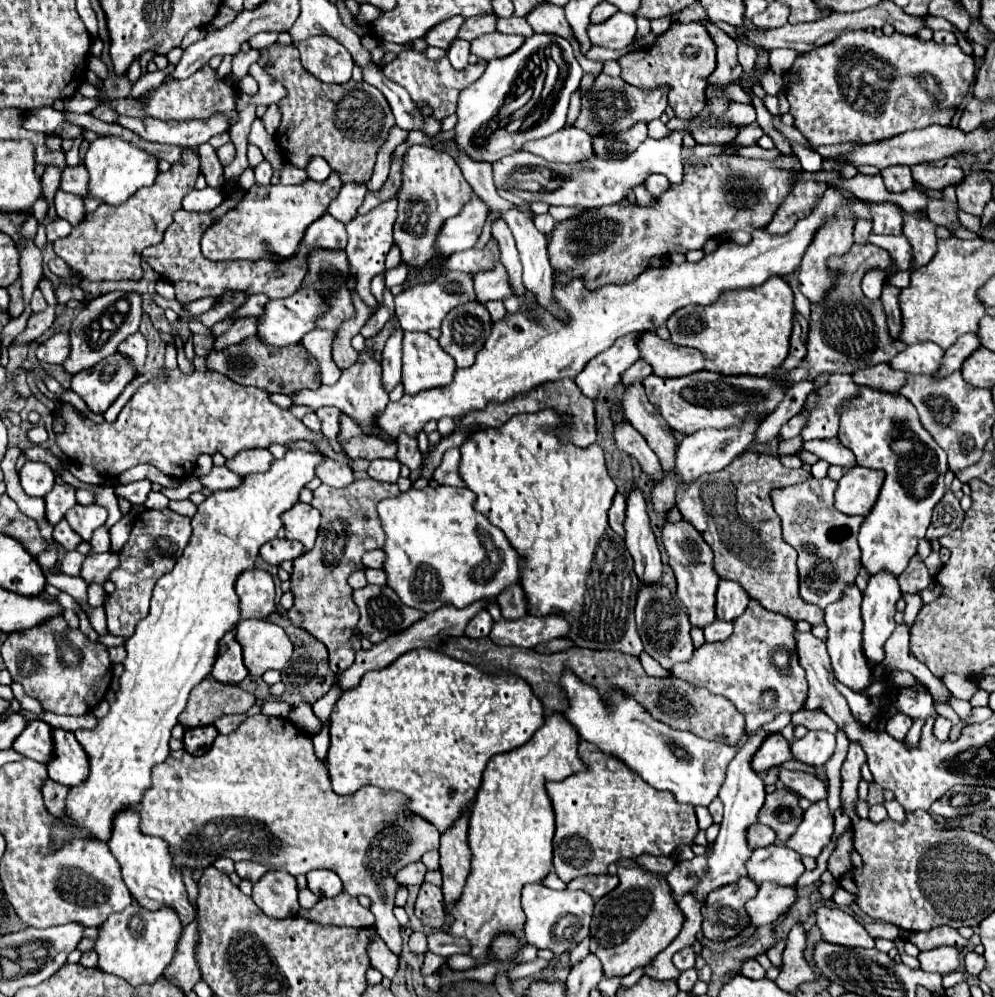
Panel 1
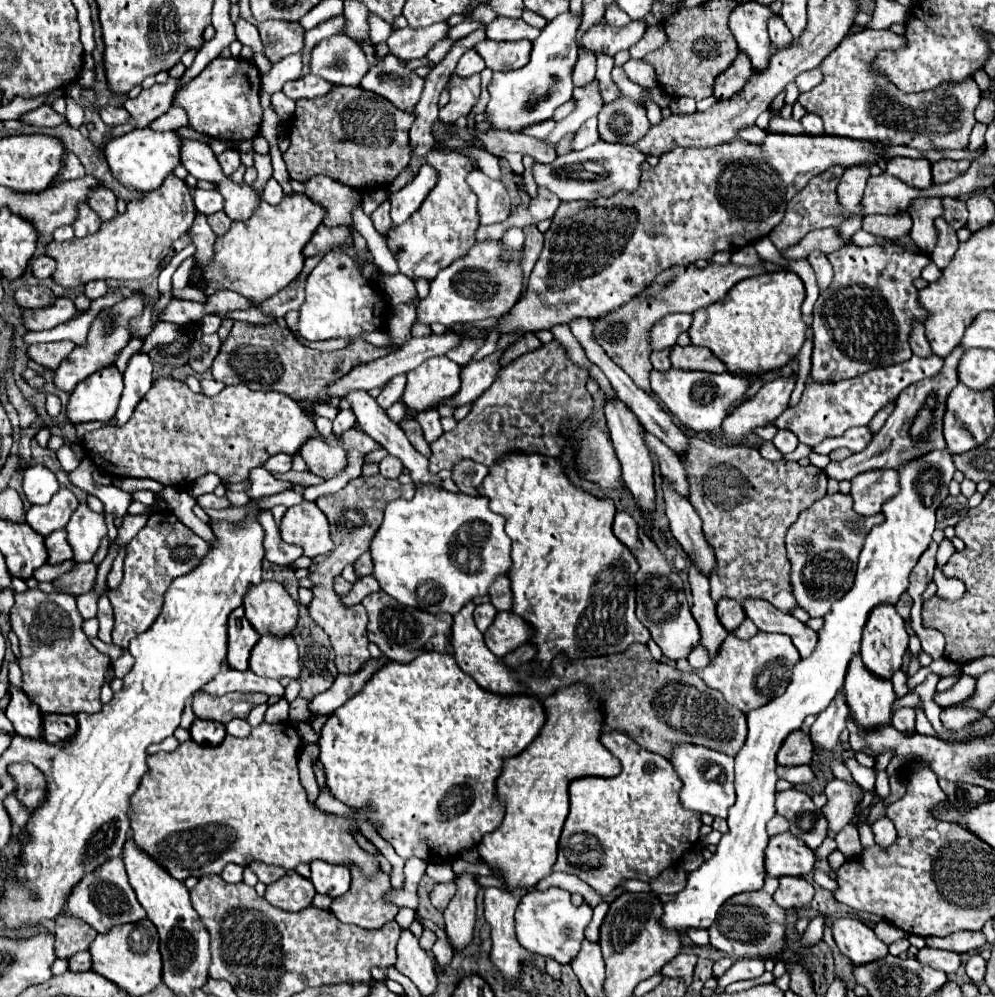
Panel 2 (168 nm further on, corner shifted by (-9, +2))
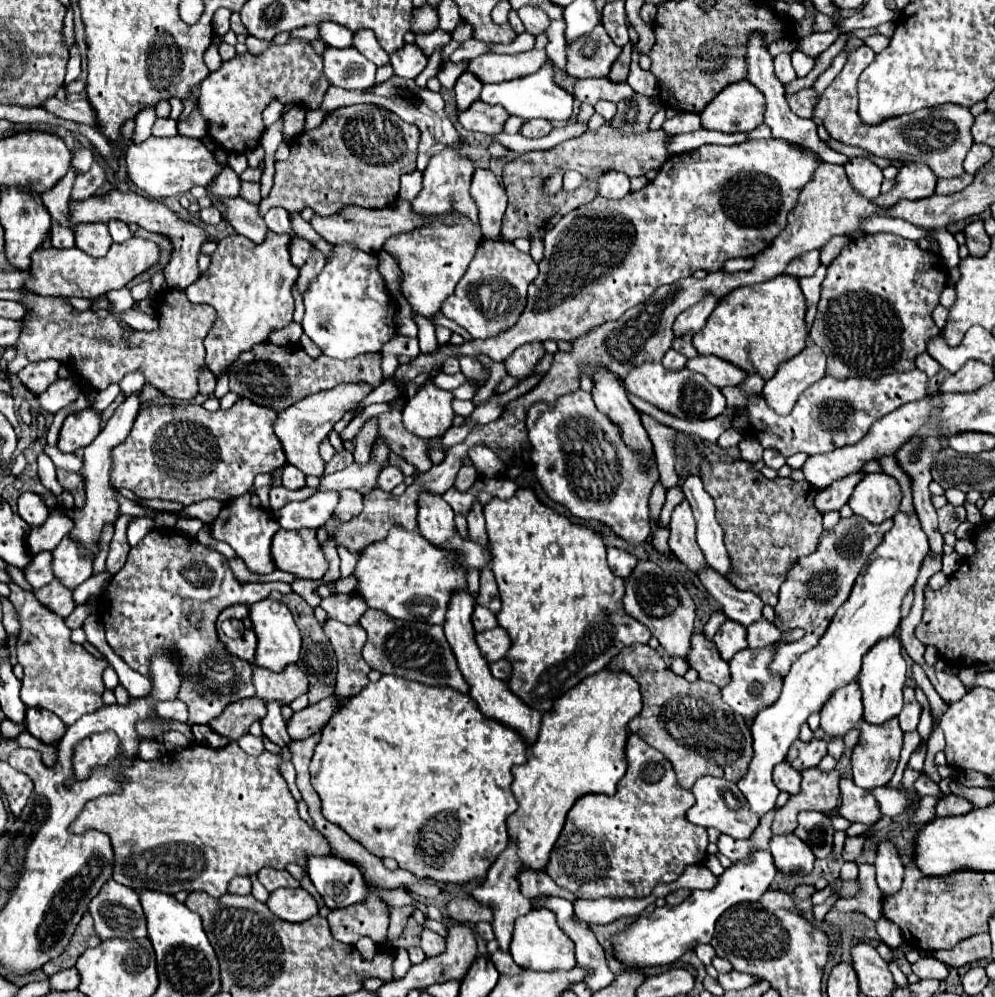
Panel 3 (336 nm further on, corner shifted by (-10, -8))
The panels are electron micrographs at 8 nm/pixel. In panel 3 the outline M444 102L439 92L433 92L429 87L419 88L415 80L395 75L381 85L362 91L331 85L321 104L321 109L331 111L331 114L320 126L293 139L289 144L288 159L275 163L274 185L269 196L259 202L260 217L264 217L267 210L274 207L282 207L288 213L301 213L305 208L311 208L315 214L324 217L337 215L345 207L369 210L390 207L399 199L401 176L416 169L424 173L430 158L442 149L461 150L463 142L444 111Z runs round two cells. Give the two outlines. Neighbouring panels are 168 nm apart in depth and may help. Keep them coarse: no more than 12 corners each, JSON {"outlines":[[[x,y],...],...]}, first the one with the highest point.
{"outlines":[[[392,75],[362,91],[331,85],[321,109],[373,104],[421,133],[417,170],[462,148],[445,101]],[[331,111],[275,163],[259,215],[379,210],[417,169],[419,128]]]}

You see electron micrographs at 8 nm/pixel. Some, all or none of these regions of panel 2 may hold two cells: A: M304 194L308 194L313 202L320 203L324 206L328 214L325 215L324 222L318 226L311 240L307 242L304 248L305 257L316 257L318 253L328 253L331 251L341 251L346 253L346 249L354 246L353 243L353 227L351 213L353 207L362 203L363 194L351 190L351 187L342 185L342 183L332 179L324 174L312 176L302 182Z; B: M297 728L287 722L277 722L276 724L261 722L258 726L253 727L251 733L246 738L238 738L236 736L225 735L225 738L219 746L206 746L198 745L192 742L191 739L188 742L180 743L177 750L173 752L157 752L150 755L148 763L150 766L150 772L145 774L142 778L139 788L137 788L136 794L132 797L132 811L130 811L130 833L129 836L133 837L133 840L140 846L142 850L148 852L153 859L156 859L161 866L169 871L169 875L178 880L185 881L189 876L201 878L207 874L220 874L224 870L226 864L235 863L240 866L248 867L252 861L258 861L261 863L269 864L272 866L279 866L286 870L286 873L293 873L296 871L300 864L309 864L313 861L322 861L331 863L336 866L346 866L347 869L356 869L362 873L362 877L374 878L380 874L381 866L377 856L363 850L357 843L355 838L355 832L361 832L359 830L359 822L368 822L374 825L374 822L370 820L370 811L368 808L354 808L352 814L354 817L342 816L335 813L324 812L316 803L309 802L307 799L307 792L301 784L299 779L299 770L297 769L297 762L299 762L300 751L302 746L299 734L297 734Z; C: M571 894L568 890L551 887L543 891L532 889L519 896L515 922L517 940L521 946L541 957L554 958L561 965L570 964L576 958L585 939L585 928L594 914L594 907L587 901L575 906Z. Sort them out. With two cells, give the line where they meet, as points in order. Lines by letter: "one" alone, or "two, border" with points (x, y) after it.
A: two, border (322, 224), (324, 223), (329, 226), (344, 224), (351, 227)
B: one
C: one

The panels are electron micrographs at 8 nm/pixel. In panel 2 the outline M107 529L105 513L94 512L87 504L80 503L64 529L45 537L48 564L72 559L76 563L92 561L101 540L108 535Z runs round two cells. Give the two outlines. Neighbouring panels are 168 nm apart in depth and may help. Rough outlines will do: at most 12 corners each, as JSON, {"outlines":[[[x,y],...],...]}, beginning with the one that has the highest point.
{"outlines":[[[80,503],[64,528],[72,559],[92,561],[105,513]],[[66,530],[45,537],[48,564],[72,560]]]}

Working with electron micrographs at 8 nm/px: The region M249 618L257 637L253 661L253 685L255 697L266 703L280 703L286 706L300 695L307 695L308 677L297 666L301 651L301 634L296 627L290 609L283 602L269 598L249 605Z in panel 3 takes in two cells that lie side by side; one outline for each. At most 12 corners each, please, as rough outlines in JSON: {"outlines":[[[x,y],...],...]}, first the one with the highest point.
{"outlines":[[[269,598],[249,605],[257,637],[253,667],[297,663],[301,634],[290,609]],[[290,664],[253,667],[255,697],[286,706],[307,695],[308,677]]]}

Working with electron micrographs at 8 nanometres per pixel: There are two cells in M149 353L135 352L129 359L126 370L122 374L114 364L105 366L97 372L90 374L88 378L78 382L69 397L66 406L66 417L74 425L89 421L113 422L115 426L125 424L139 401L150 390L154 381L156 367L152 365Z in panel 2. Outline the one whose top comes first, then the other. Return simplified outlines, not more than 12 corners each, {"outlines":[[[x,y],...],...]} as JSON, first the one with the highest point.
{"outlines":[[[138,351],[123,374],[124,389],[113,419],[122,426],[150,390],[156,367]],[[105,366],[75,385],[70,422],[113,422],[123,374]]]}

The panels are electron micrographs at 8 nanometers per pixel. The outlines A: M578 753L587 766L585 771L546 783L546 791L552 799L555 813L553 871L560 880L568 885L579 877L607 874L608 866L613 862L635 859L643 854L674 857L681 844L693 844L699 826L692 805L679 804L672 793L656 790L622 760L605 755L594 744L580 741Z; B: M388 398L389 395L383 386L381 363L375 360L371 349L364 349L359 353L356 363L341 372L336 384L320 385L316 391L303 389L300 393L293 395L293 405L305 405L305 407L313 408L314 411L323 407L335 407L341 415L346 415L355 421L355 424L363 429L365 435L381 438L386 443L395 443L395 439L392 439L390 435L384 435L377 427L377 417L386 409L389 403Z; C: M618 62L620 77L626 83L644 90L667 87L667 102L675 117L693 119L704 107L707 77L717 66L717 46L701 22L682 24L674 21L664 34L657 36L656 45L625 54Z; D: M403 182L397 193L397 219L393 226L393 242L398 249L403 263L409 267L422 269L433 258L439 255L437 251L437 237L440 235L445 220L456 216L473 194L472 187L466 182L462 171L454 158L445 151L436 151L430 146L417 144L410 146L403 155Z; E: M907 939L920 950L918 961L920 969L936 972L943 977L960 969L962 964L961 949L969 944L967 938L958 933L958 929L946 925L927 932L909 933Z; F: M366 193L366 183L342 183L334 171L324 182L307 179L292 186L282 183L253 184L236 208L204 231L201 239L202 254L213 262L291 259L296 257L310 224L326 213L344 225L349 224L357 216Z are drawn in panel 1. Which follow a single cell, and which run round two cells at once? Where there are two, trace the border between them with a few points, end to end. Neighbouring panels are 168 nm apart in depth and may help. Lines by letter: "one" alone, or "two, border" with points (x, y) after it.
A: one
B: one
C: one
D: one
E: two, border (960, 949), (950, 945), (941, 945), (921, 951)
F: two, border (343, 183), (337, 192), (336, 198), (328, 205), (328, 212)

